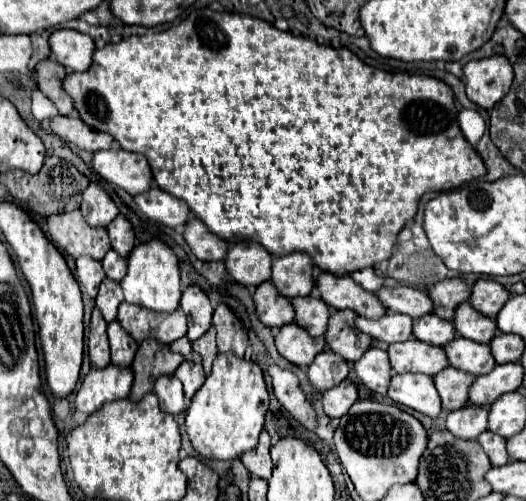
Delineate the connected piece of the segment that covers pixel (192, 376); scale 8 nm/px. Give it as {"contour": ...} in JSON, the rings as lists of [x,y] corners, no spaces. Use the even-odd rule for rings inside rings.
{"contour":[[[183,362],[175,376],[183,382],[183,388],[185,388],[185,398],[193,398],[195,392],[201,388],[201,384],[205,382],[205,374],[203,374],[203,368],[201,364],[195,364],[195,362]]]}

